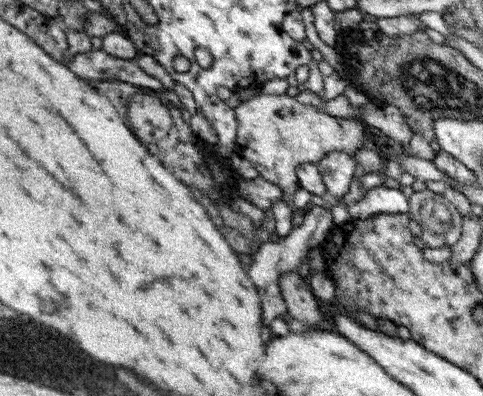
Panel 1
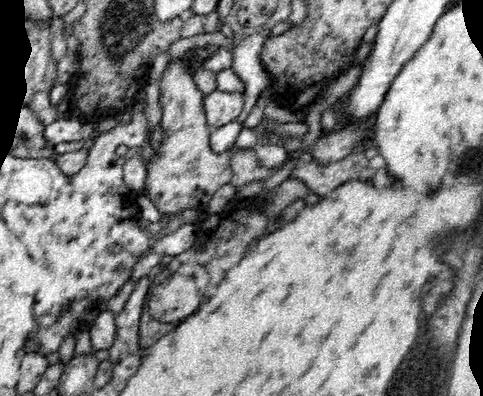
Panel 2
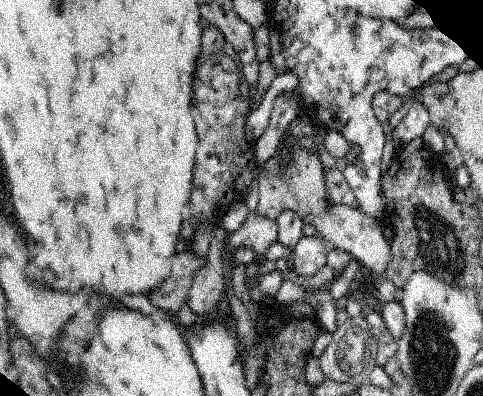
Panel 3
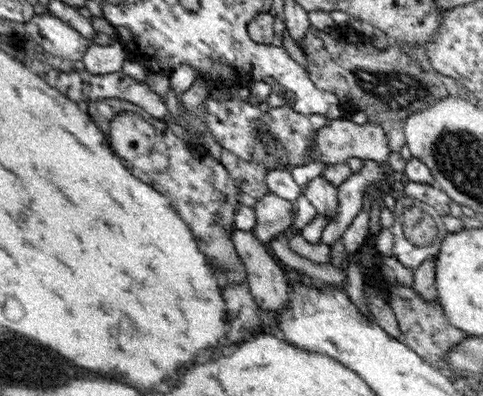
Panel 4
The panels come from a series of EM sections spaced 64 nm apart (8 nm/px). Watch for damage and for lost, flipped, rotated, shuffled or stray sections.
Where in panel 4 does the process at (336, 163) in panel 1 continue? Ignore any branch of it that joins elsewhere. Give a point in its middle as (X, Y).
(320, 191)

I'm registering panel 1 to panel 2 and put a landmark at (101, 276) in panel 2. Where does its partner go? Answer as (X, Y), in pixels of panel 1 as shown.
(176, 46)

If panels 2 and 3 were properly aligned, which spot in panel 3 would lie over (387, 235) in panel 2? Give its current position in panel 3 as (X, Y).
(103, 271)

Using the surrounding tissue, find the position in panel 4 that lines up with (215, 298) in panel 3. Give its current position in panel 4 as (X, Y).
(284, 288)

